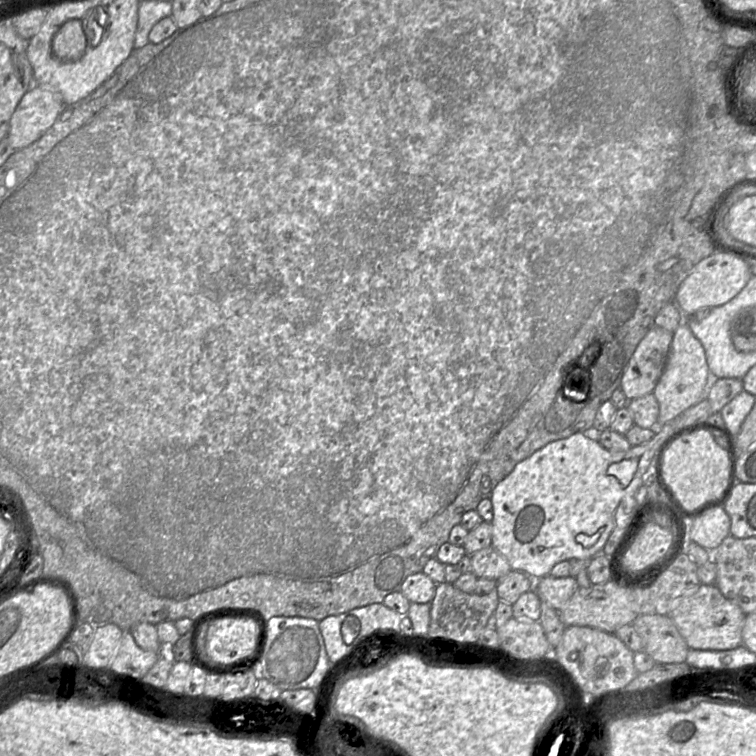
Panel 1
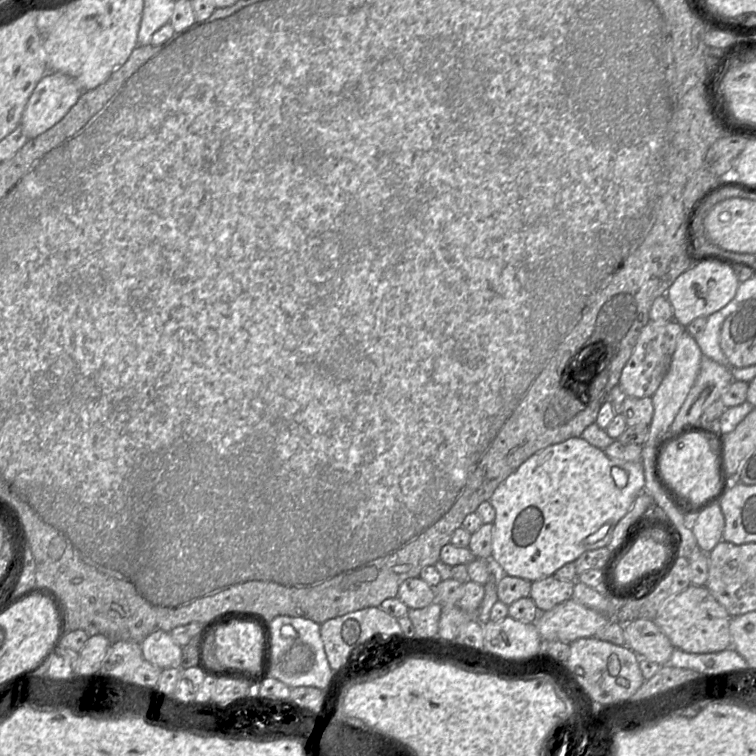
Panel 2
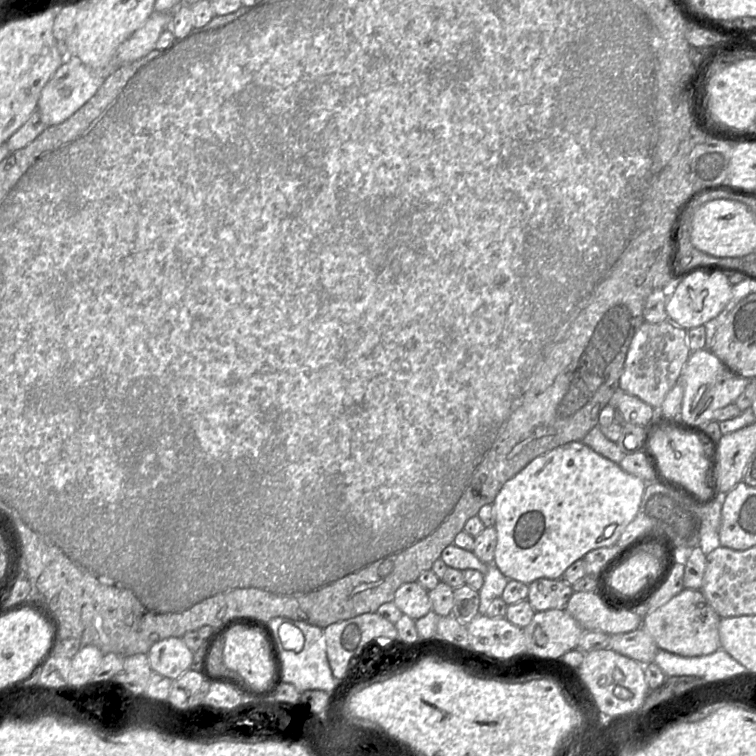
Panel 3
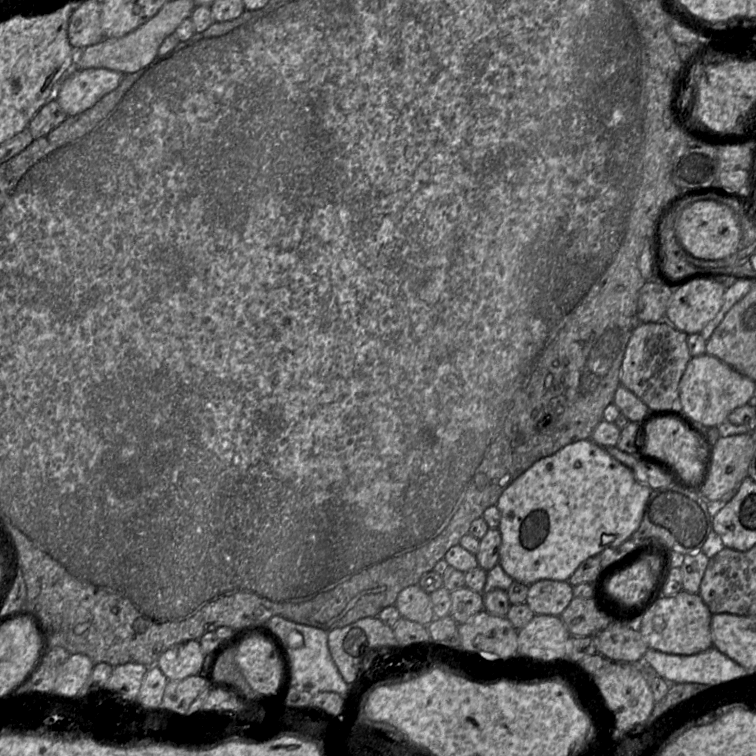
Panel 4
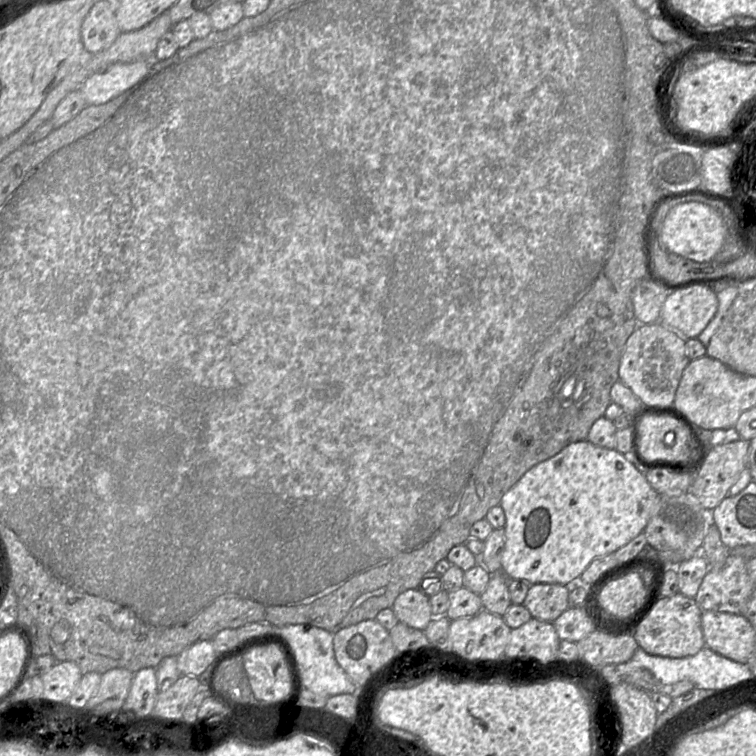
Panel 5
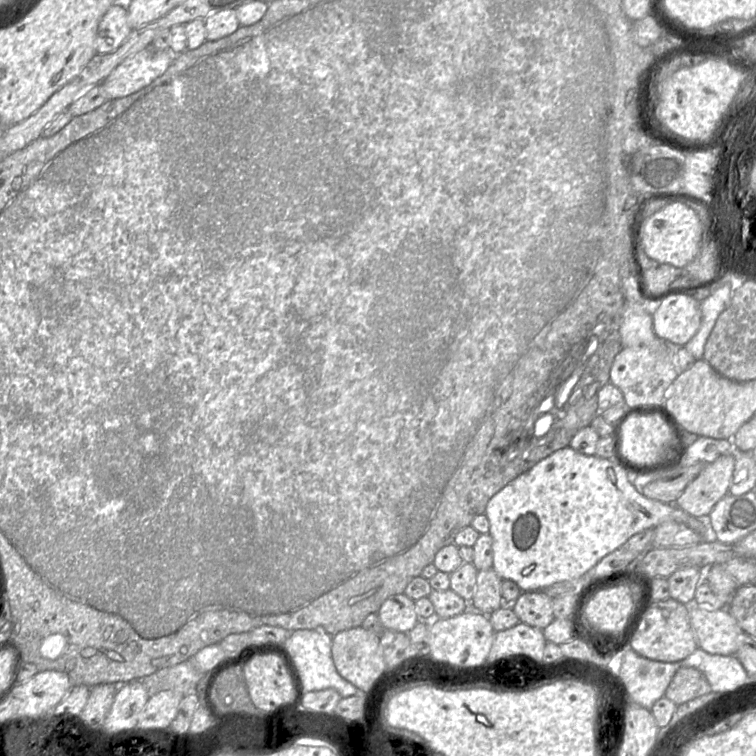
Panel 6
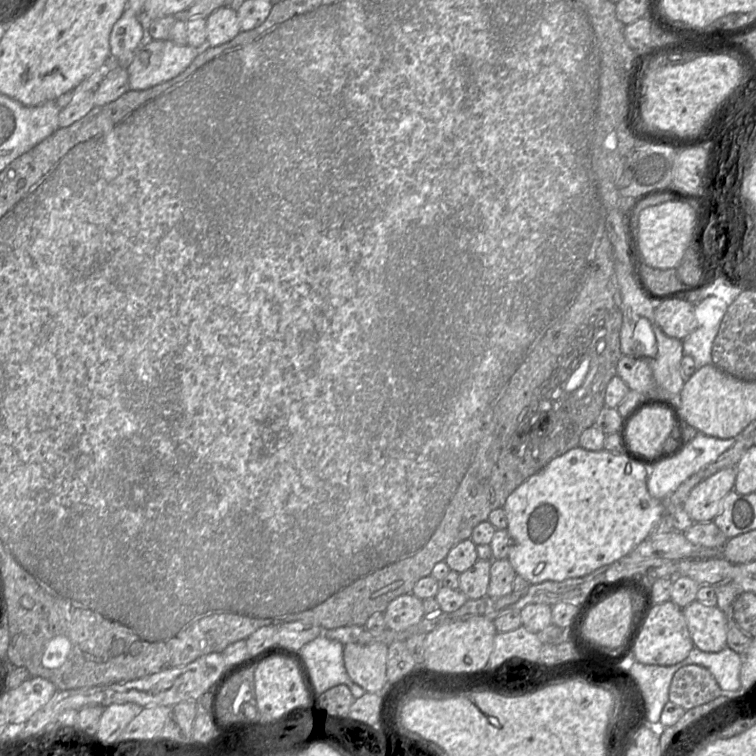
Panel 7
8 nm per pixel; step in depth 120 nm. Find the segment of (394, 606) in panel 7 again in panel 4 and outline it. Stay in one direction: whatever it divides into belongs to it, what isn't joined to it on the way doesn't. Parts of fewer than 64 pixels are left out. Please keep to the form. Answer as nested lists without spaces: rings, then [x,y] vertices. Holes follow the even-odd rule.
[[[418,584],[404,588],[396,599],[395,605],[401,617],[428,626],[434,619],[430,594]]]

